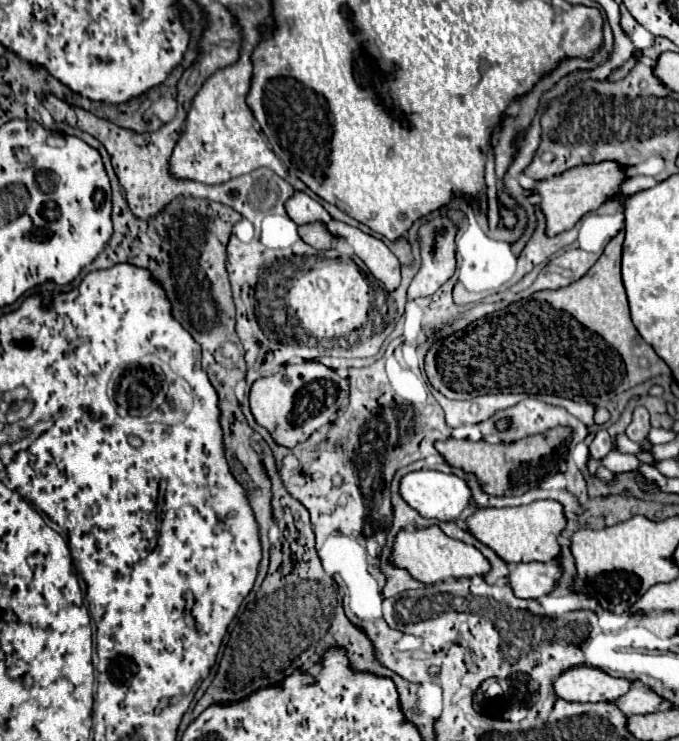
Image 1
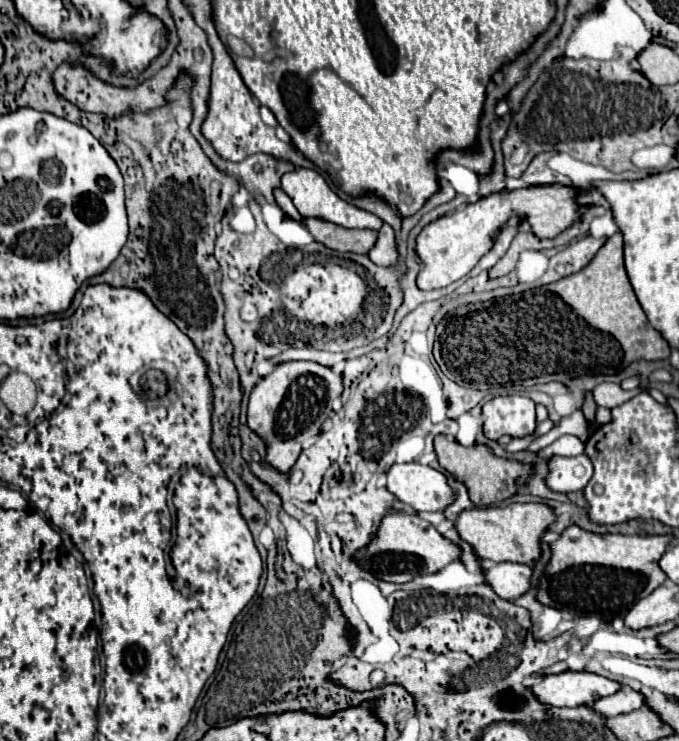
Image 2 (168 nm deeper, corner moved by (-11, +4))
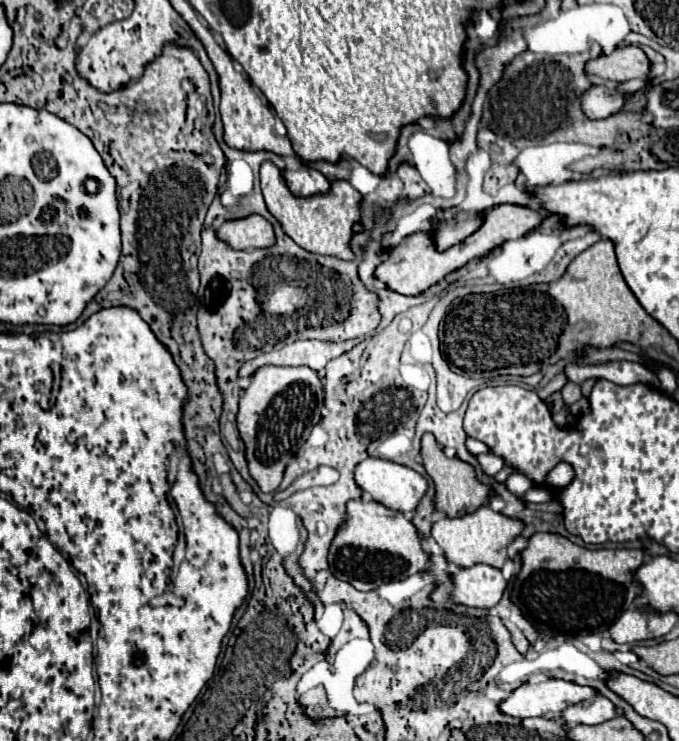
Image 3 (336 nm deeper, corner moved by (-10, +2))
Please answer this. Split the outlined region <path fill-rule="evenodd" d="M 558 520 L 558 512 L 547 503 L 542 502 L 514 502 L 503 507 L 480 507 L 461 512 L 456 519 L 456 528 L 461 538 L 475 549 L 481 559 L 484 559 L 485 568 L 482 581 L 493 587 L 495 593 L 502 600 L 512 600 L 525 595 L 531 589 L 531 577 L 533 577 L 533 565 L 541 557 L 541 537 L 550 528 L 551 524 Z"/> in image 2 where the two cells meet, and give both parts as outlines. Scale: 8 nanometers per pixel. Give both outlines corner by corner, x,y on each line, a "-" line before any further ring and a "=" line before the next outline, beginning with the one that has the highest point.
514,502
503,507
480,507
461,512
456,528
485,563
534,563
541,557
541,537
558,520
558,512
547,503
=
511,562
485,563
482,581
493,587
502,600
512,600
531,589
533,566

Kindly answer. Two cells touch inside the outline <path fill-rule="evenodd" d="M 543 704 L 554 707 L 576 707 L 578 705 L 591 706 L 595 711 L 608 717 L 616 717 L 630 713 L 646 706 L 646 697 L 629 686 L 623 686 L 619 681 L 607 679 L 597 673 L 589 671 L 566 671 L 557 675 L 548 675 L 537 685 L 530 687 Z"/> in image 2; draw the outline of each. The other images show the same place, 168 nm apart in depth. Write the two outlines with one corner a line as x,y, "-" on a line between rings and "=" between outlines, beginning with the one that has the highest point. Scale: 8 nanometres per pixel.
568,670
557,675
548,675
530,688
539,701
554,708
591,706
601,697
618,693
623,685
597,673
=
623,686
618,693
601,697
601,699
591,704
591,707
595,711
605,715
606,718
630,713
630,711
640,709
644,706
646,706
645,695
629,686

